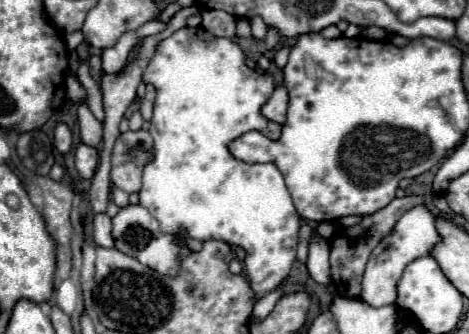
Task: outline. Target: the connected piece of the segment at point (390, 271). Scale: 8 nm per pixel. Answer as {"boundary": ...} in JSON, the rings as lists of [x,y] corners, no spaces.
{"boundary":[[[415,206],[413,210],[407,210],[407,214],[403,214],[403,218],[399,218],[399,222],[395,224],[395,230],[387,238],[383,238],[383,242],[379,242],[379,246],[371,252],[363,274],[361,300],[371,306],[395,304],[395,284],[401,278],[405,266],[421,256],[429,256],[431,246],[435,246],[435,242],[439,242],[439,234],[435,230],[435,214],[429,212],[425,206]]]}

